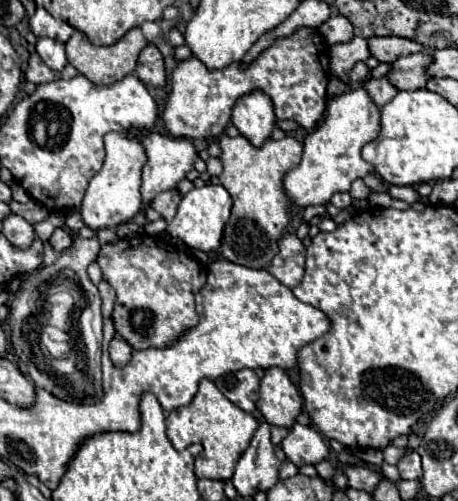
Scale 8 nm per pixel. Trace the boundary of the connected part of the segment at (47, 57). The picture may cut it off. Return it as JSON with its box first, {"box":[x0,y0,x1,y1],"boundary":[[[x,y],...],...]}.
{"box":[37,38,67,72],"boundary":[[[39,38],[37,42],[37,54],[41,56],[41,60],[53,70],[53,72],[59,72],[65,64],[67,64],[67,58],[65,58],[65,46],[53,38]]]}

